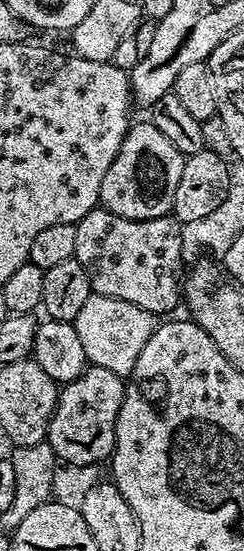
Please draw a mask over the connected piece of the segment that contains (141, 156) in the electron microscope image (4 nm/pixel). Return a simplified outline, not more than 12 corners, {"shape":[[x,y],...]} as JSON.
{"shape":[[130,125],[100,205],[131,220],[170,213],[186,155]]}

